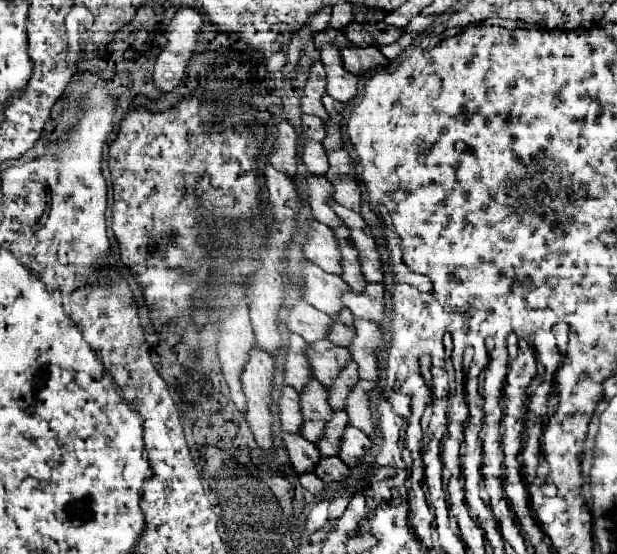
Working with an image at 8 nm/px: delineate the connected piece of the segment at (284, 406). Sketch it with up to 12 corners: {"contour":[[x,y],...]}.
{"contour":[[282,386],[278,418],[284,432],[302,424],[298,392]]}

